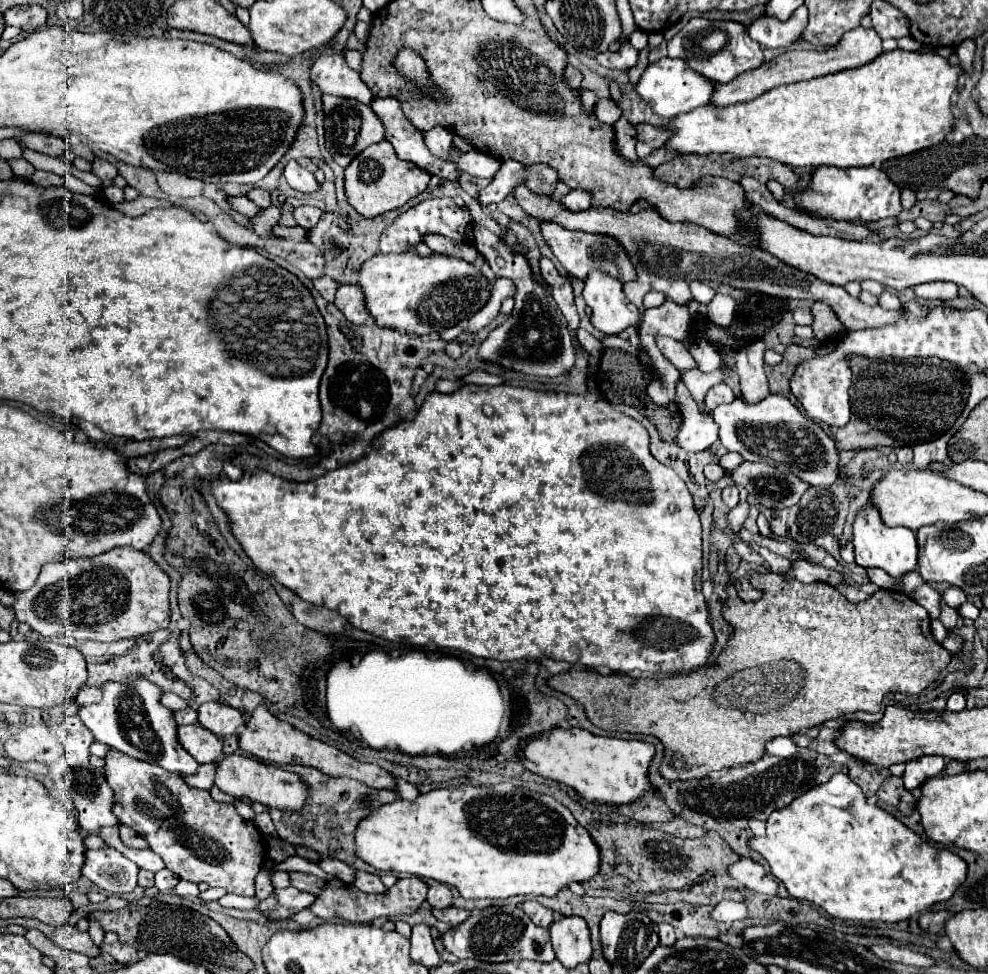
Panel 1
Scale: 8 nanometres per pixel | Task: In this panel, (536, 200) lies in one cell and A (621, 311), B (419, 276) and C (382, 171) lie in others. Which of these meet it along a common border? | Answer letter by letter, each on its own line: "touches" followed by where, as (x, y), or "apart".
A: touches (625, 295)
B: apart
C: apart

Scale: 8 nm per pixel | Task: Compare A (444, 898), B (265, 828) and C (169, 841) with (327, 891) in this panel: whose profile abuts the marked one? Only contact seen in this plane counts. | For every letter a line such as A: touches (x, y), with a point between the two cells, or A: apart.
A: touches (426, 895)
B: apart
C: apart

